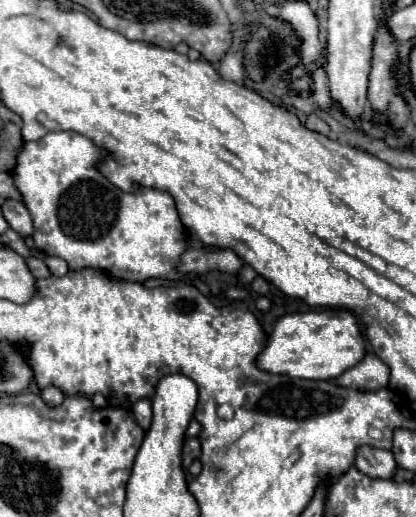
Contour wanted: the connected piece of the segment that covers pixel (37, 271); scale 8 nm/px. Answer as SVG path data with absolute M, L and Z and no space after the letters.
M26 258L26 262L28 262L28 266L30 266L30 270L32 270L32 274L36 278L48 278L48 276L52 276L52 272L48 270L44 260L40 260L40 258Z

